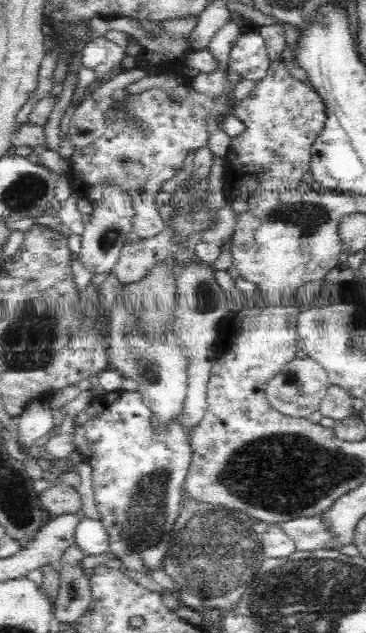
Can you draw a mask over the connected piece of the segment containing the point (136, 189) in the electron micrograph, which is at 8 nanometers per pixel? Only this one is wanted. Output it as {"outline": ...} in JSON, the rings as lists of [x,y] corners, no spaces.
{"outline":[[[146,90],[132,104],[134,118],[144,122],[148,132],[124,130],[120,124],[108,122],[108,130],[89,148],[74,152],[72,156],[72,174],[69,177],[71,190],[78,196],[89,198],[93,204],[102,200],[103,180],[117,184],[128,195],[134,214],[131,218],[131,230],[138,234],[139,240],[148,240],[158,236],[165,228],[160,207],[154,205],[154,195],[160,192],[163,180],[172,178],[183,168],[184,158],[204,149],[208,142],[206,116],[212,114],[218,118],[228,112],[228,96],[222,100],[210,100],[203,94],[192,92],[188,100],[180,104],[170,104],[168,96],[160,90]]]}

